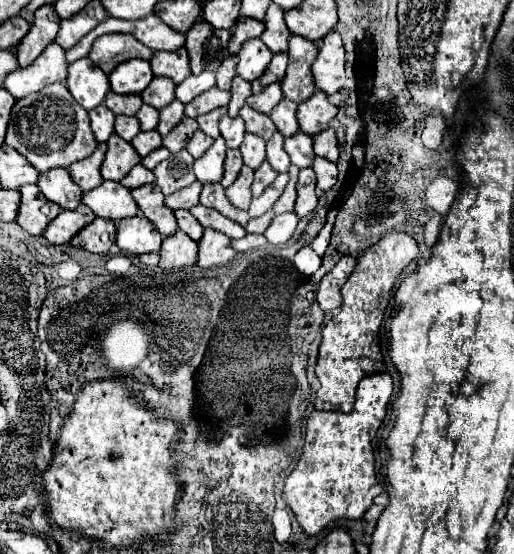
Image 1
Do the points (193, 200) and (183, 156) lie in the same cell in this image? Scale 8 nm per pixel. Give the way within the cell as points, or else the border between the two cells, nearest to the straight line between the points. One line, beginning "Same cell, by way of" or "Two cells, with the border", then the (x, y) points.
Two cells, with the border (164, 196), (174, 194), (175, 192), (182, 190), (183, 188), (187, 188), (187, 186), (190, 186), (191, 184), (193, 184), (193, 182), (196, 181)

